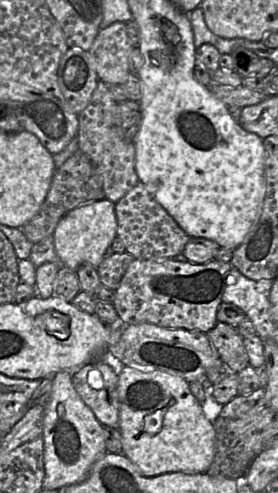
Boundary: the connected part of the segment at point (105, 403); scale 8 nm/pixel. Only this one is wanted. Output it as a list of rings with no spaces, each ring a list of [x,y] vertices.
[[[90,362],[72,375],[82,401],[104,427],[119,429],[118,378],[105,362]]]

